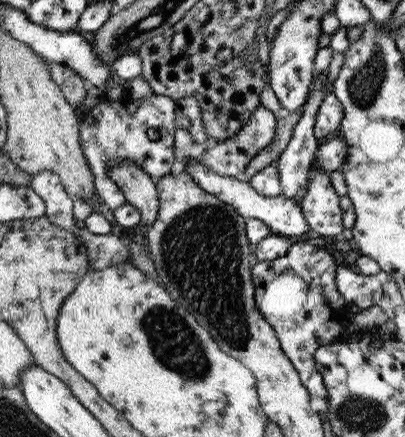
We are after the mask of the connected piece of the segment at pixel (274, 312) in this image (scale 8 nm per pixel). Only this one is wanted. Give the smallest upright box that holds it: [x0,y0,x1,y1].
[252,241,354,401]

